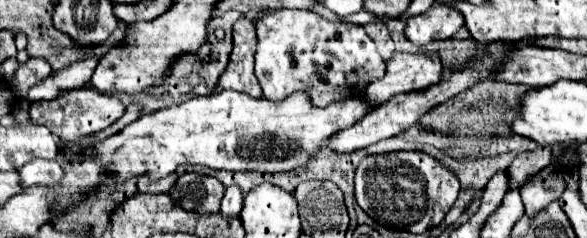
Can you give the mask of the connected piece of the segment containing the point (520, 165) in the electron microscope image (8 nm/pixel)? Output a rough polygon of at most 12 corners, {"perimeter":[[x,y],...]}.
{"perimeter":[[552,148],[522,152],[508,170],[510,182],[522,186],[552,162]]}

